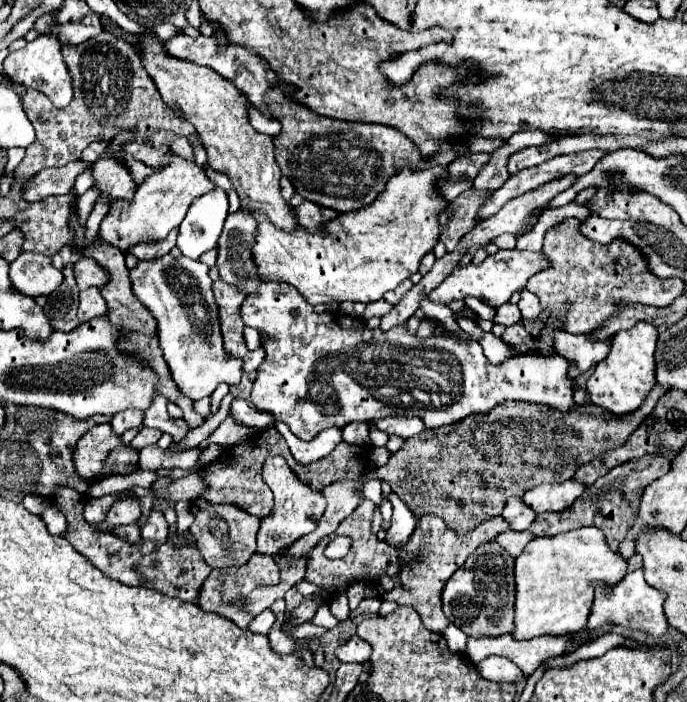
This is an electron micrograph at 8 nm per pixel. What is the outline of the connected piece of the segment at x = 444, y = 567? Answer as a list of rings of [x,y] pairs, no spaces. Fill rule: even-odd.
[[[362,499],[362,503],[356,507],[356,511],[344,519],[338,527],[338,531],[334,535],[330,535],[328,539],[322,539],[322,543],[318,543],[312,549],[312,559],[306,571],[306,581],[322,585],[322,587],[336,587],[336,585],[344,585],[348,581],[352,581],[352,577],[366,577],[364,581],[372,587],[378,587],[378,577],[382,573],[390,575],[396,583],[396,587],[392,591],[388,591],[382,599],[388,601],[396,601],[398,605],[410,605],[422,619],[424,627],[428,627],[430,631],[436,633],[444,633],[444,629],[448,627],[448,619],[442,613],[442,603],[440,603],[440,595],[442,589],[446,585],[446,579],[460,567],[464,565],[464,561],[468,559],[468,555],[484,541],[492,541],[496,539],[496,535],[510,531],[510,525],[502,519],[502,517],[492,517],[484,523],[480,523],[476,529],[472,529],[468,534],[459,536],[446,527],[446,523],[436,517],[436,515],[422,515],[416,531],[412,533],[410,541],[406,547],[402,547],[400,551],[392,551],[384,541],[378,541],[372,531],[370,531],[370,519],[372,519],[372,503],[368,503],[368,499]],[[336,535],[348,535],[352,539],[352,547],[350,553],[344,559],[332,561],[324,555],[326,545],[330,543],[332,537]]]

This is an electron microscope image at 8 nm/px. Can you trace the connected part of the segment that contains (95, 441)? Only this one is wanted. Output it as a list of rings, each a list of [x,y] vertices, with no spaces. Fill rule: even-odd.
[[[110,425],[92,427],[92,431],[82,435],[76,445],[76,473],[84,475],[84,479],[104,479],[114,475],[108,471],[106,459],[116,447],[124,447],[124,443]]]

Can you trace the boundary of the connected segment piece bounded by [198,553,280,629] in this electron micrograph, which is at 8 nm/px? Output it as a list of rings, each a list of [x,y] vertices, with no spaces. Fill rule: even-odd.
[[[252,555],[250,563],[246,563],[244,567],[224,567],[224,569],[214,569],[210,573],[210,577],[204,581],[202,585],[202,591],[198,595],[198,607],[204,609],[204,611],[210,611],[210,613],[216,613],[220,617],[226,617],[230,619],[232,623],[236,623],[238,627],[246,629],[248,623],[252,621],[252,617],[240,607],[240,603],[248,597],[248,593],[260,585],[272,585],[276,583],[278,579],[278,567],[274,563],[272,557],[268,555]]]

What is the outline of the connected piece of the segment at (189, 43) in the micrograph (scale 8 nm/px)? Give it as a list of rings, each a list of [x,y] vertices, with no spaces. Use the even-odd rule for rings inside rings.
[[[178,33],[170,39],[166,39],[164,47],[172,57],[180,57],[180,59],[186,59],[186,61],[214,69],[220,77],[232,81],[236,85],[236,89],[240,89],[248,97],[250,103],[254,103],[260,111],[268,113],[268,109],[264,107],[264,93],[276,85],[276,75],[270,71],[270,67],[268,67],[268,63],[264,63],[264,59],[260,59],[258,55],[248,51],[246,47],[234,45],[234,43],[220,45],[214,35],[212,37],[200,35],[194,39],[194,37],[188,37],[184,33]]]

